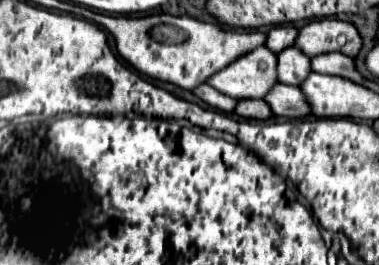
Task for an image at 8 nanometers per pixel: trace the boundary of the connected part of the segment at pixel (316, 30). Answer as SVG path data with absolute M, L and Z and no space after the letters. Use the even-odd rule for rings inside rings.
M322 18L322 20L312 20L304 24L298 30L298 38L294 46L300 48L306 56L316 56L324 52L344 52L348 56L356 56L362 46L362 40L350 22ZM340 34L346 36L344 46L340 46L336 40Z

